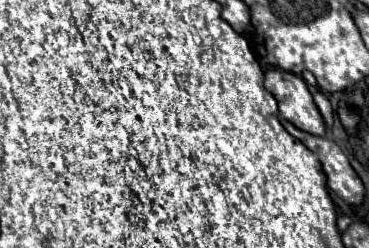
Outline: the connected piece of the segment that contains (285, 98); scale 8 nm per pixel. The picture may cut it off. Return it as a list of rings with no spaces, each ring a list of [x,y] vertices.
[[[270,69],[266,71],[264,87],[274,95],[278,101],[280,115],[288,119],[292,125],[296,125],[302,131],[308,131],[312,135],[324,135],[326,127],[322,121],[322,115],[318,113],[312,93],[304,79],[300,79],[294,73],[282,71],[282,69]]]

